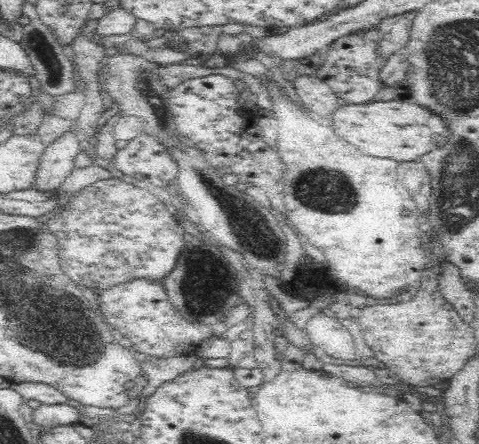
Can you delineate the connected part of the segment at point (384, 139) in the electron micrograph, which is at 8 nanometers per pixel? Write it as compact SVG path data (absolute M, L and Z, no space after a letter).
M399 90L382 95L364 104L341 103L330 119L337 132L357 148L367 148L369 154L393 158L393 160L415 160L417 156L431 152L449 134L447 120L441 114L431 112L421 104L407 104L395 100Z

